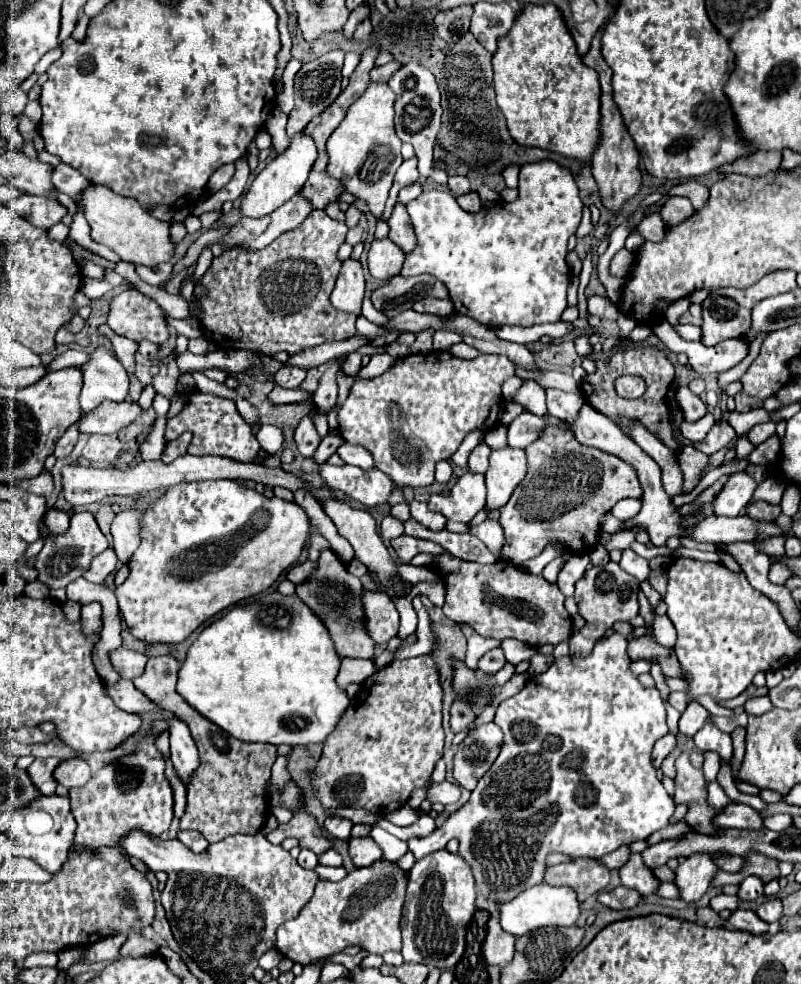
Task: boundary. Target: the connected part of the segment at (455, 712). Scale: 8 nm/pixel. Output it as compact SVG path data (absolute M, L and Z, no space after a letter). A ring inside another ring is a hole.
M454 701L452 703L452 709L450 709L450 725L452 725L452 731L454 733L464 731L470 723L474 723L474 719L476 719L476 715L470 709L470 703L468 701Z

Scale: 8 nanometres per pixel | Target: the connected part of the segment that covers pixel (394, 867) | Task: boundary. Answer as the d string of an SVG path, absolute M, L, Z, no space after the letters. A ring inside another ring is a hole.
M382 857L370 867L354 869L338 883L318 881L308 905L294 919L286 921L286 925L278 927L278 951L302 965L330 957L334 953L342 953L352 945L374 955L384 955L386 951L402 951L400 919L408 875L410 873L400 869L398 863L386 861Z

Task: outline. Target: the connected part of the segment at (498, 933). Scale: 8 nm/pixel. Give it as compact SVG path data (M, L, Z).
M490 917L488 921L488 933L482 945L482 953L488 965L498 965L504 967L506 963L512 961L514 957L514 941L516 937L506 933L500 927L500 919L498 917Z

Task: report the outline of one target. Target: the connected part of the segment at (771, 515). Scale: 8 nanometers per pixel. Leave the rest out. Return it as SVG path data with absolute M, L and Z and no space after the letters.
M758 501L758 503L750 505L750 507L746 509L746 513L748 513L748 517L752 517L752 519L756 519L756 521L766 521L766 523L770 523L770 521L776 521L776 517L782 513L782 509L780 509L780 505L772 505L772 503Z

